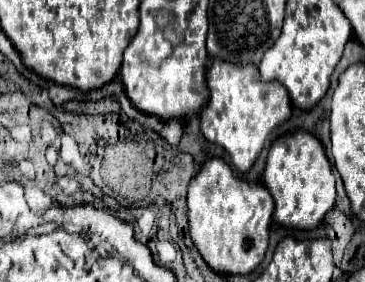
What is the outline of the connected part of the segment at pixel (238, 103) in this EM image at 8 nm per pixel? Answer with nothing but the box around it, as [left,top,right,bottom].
[200,59,290,171]

